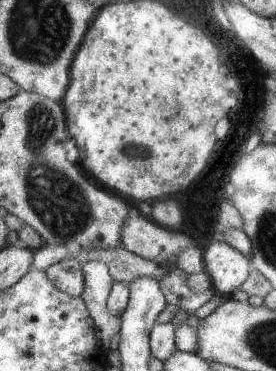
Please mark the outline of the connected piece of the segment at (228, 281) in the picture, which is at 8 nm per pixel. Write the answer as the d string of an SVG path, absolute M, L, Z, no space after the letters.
M226 242L209 245L203 253L203 264L214 292L223 296L232 296L235 288L239 290L255 268L252 259Z

